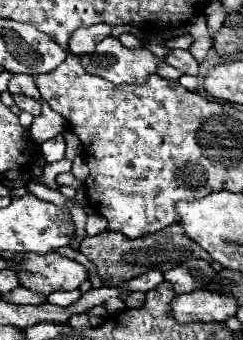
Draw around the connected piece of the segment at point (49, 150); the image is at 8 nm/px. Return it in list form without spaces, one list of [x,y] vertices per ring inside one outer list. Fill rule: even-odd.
[[[63,136],[47,140],[39,148],[41,148],[47,162],[59,162],[59,160],[65,158],[65,140],[63,140]]]

